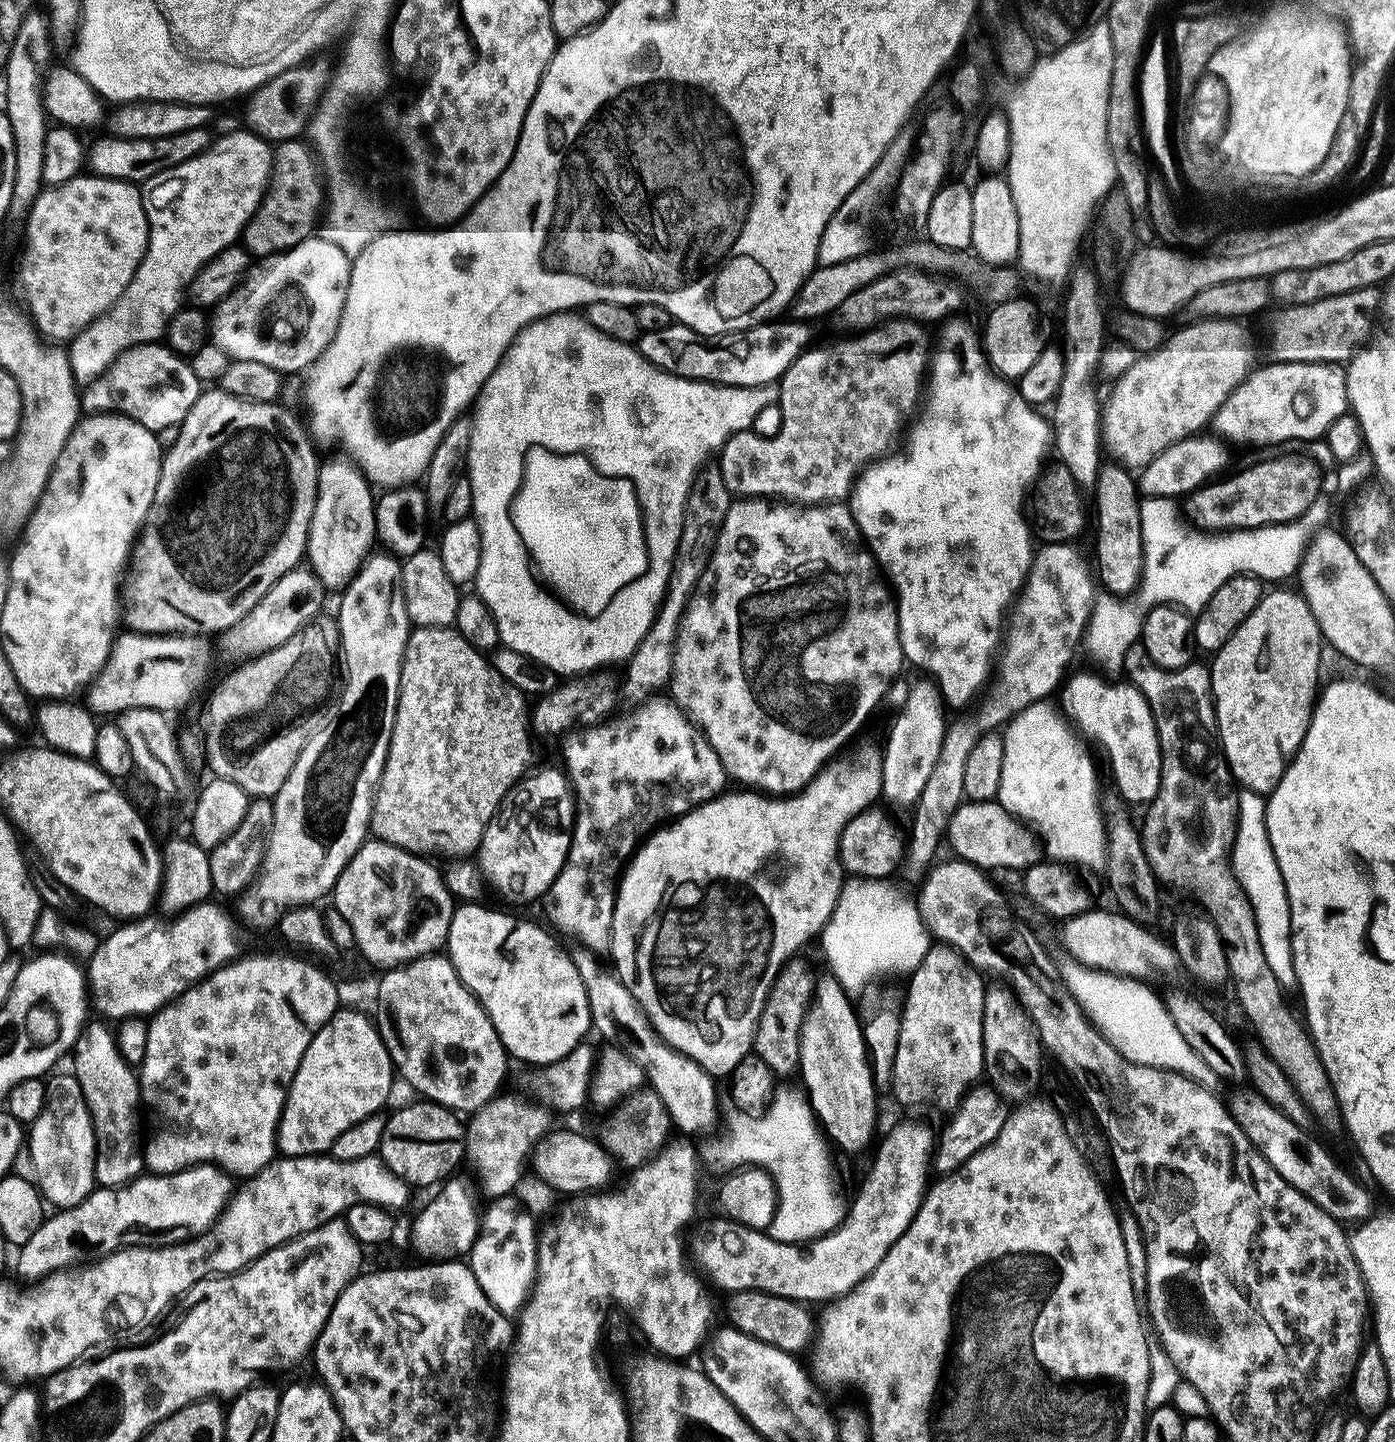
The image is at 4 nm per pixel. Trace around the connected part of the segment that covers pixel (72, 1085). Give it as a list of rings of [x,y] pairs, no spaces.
[[[75,1075],[47,1077],[42,1093],[44,1109],[36,1116],[32,1128],[30,1124],[30,1152],[32,1164],[36,1167],[35,1183],[49,1205],[57,1204],[57,1209],[71,1210],[93,1192],[97,1187],[94,1174],[96,1161],[96,1135],[92,1116],[78,1086]]]

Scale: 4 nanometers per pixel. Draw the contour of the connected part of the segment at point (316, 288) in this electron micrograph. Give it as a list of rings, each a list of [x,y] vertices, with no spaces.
[[[306,239],[298,246],[261,259],[245,276],[239,288],[216,305],[210,336],[232,360],[266,362],[266,366],[274,366],[281,374],[289,374],[315,364],[317,358],[328,349],[343,316],[352,260],[336,245],[335,239],[316,239]]]

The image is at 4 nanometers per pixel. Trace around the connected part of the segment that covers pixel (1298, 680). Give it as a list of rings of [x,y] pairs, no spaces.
[[[1276,586],[1273,592],[1268,590],[1263,593],[1254,610],[1230,634],[1229,640],[1214,652],[1210,663],[1212,698],[1216,702],[1214,728],[1220,731],[1222,755],[1228,761],[1233,781],[1241,784],[1241,789],[1261,794],[1270,794],[1276,789],[1304,741],[1318,694],[1322,663],[1322,637],[1318,622],[1303,595],[1284,587],[1288,586]]]

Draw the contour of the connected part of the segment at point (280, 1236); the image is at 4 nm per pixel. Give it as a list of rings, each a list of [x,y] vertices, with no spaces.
[[[328,1154],[294,1156],[293,1159],[296,1164],[284,1164],[279,1159],[280,1168],[272,1168],[272,1172],[261,1170],[264,1180],[284,1180],[284,1184],[268,1184],[268,1188],[280,1188],[280,1196],[284,1196],[284,1200],[276,1196],[276,1204],[272,1204],[272,1216],[276,1216],[276,1224],[272,1224],[272,1240],[280,1241],[282,1246],[289,1243],[291,1236],[303,1237],[305,1233],[323,1226],[328,1220],[347,1213],[348,1208],[355,1204],[375,1204],[379,1208],[392,1210],[402,1207],[408,1200],[409,1185],[398,1180],[379,1155],[373,1154],[354,1161],[338,1161]]]

